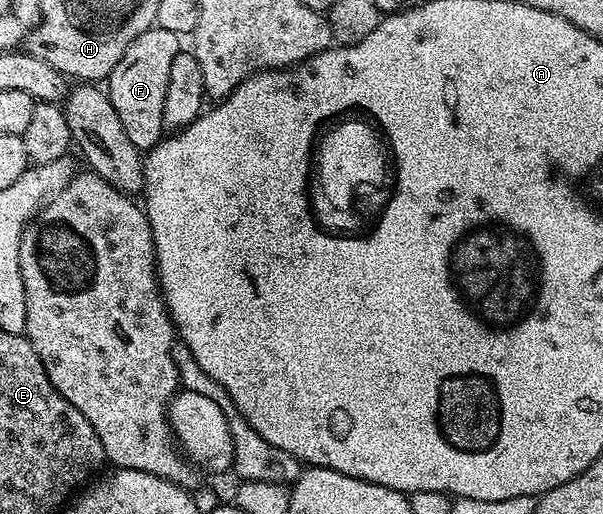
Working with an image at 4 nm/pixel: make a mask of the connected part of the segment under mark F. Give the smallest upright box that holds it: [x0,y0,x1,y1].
[108,26,180,150]

